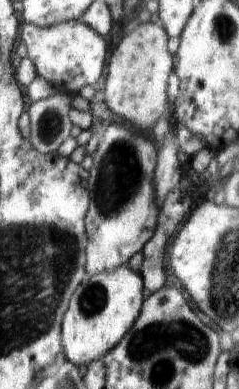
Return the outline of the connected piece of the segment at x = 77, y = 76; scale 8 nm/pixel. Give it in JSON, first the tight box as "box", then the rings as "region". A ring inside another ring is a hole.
{"box":[21,19,107,95],"region":[[[82,19],[64,21],[53,27],[35,27],[23,23],[21,39],[27,46],[27,55],[35,65],[37,75],[47,79],[59,93],[77,95],[81,87],[97,85],[97,81],[103,75],[107,43]]]}

